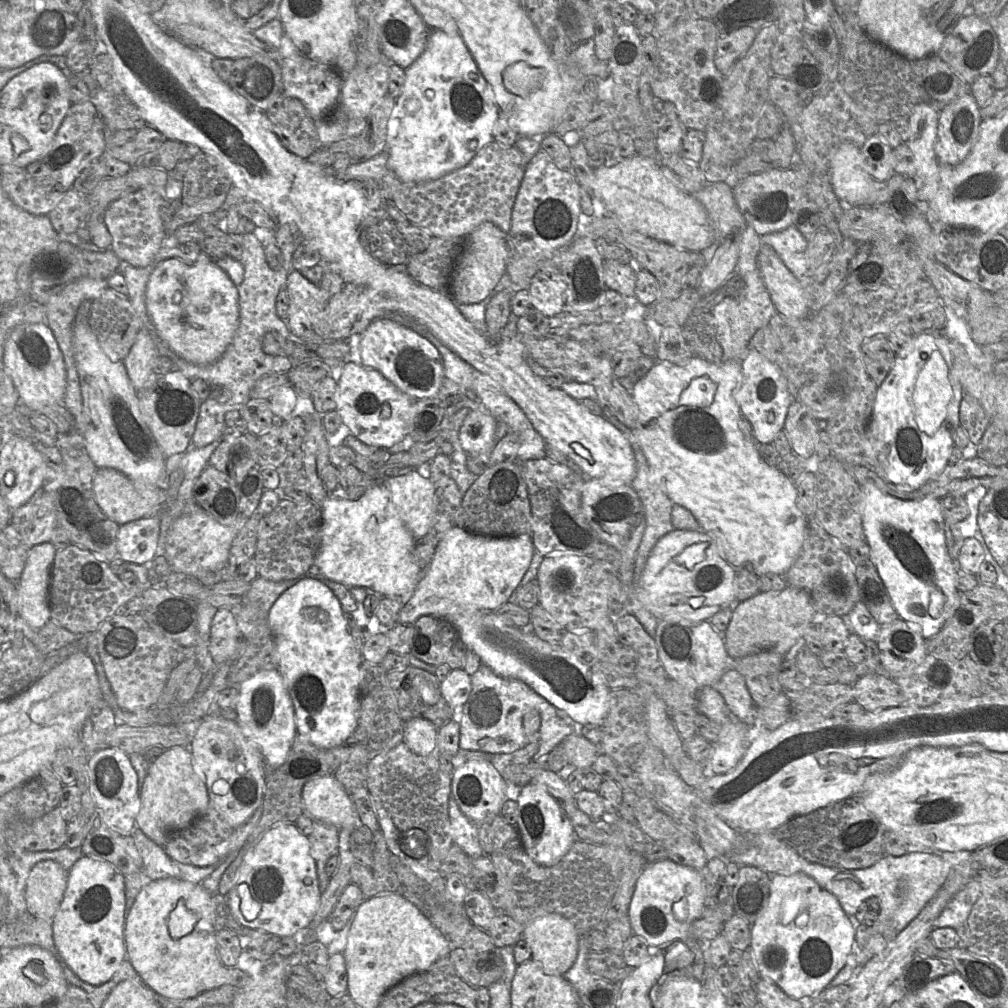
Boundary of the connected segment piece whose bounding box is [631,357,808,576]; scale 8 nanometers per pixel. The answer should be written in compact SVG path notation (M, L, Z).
M692 357L684 364L674 364L657 360L644 377L633 386L631 397L638 407L637 425L633 434L638 442L650 470L664 493L674 503L688 509L700 524L702 530L711 536L720 554L735 569L748 569L757 576L774 573L785 576L800 553L808 518L797 505L797 491L794 483L778 468L767 465L760 457L756 445L745 439L739 429L741 411L736 402L736 394L742 384L742 369L739 360L725 360L719 364L711 363L700 357Z

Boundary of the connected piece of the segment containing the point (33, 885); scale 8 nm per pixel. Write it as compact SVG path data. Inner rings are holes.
M53 860L38 862L31 869L25 887L27 913L51 921L63 899L67 872Z

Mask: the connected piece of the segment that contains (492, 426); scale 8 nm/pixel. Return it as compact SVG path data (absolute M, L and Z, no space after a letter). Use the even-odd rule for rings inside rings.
M482 406L469 411L458 430L458 439L468 457L488 457L495 441L497 420Z

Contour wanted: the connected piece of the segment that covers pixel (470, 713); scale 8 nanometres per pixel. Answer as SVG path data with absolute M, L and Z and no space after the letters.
M481 665L480 668L478 669L478 671L471 676L471 684L472 684L472 690L471 690L471 694L470 694L467 702L460 709L458 709L458 712L461 714L461 720L459 723L459 726L460 726L460 743L459 743L460 749L469 750L469 751L479 751L479 752L483 752L485 754L495 755L495 754L510 754L510 753L513 753L519 749L525 747L529 742L528 742L528 739L527 739L527 736L525 734L524 727L523 727L523 717L528 711L534 709L534 710L539 711L539 714L541 715L541 726L540 726L539 731L535 735L533 735L530 739L530 742L537 741L538 746L539 746L538 752L533 757L533 762L545 761L545 768L546 768L546 758L549 756L549 754L558 745L560 745L569 735L571 735L573 733L581 732L582 724L576 722L576 724L569 725L567 722L564 721L564 719L562 719L559 716L558 709L555 706L553 706L546 698L544 698L542 695L537 693L534 689L532 689L524 681L521 681L519 679L504 678L502 676L495 674L488 666Z

